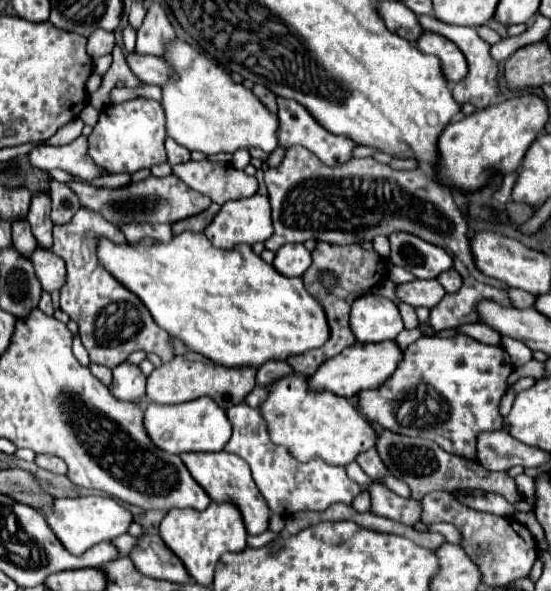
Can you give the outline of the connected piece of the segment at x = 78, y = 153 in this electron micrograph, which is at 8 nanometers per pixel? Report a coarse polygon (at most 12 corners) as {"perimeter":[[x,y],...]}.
{"perimeter":[[82,135],[62,147],[38,145],[32,167],[64,169],[82,179],[102,175]]}

